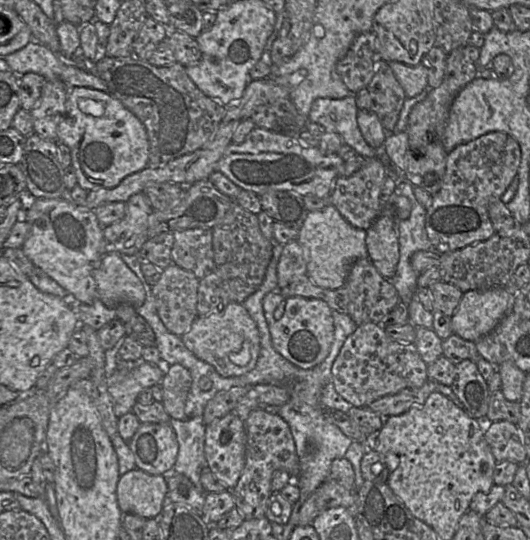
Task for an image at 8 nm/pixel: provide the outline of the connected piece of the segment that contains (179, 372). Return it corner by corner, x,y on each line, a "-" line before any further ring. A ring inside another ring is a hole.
180,364
171,365
164,375
162,387
162,405
170,418
185,419
185,402
190,391
192,378
190,372

